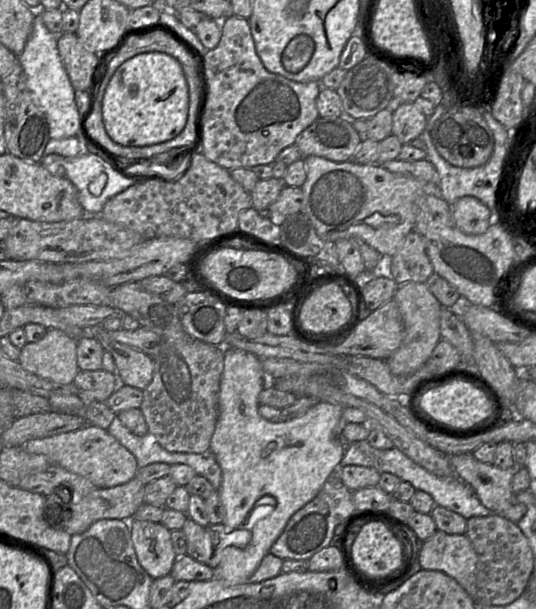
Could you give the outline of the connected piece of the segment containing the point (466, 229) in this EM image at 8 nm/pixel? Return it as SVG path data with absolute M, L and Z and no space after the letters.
M464 196L449 204L456 227L467 235L480 235L490 226L490 209L472 196Z

